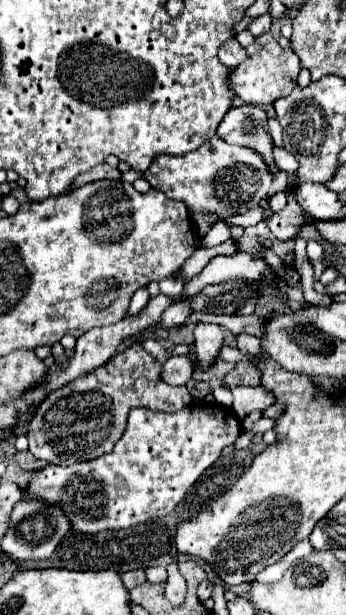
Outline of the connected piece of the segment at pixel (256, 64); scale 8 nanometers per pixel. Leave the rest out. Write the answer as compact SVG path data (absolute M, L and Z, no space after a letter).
M270 41L246 63L234 67L228 83L244 103L266 105L266 103L274 103L280 97L286 97L296 87L300 67L302 65L300 65L298 55L294 51L286 51L276 41Z

